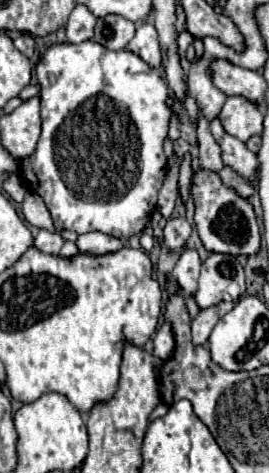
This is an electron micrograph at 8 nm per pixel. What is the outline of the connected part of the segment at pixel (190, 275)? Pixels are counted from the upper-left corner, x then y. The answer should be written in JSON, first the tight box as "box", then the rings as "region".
{"box":[172,249,200,295],"region":[[[184,249],[172,275],[178,281],[184,295],[194,295],[198,289],[198,275],[200,275],[198,251],[196,249]]]}

